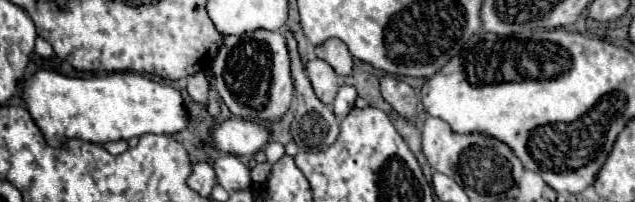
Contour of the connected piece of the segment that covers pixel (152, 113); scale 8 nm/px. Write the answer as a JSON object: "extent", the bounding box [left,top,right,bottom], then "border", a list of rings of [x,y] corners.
{"extent":[19,70,187,146],"border":[[[37,70],[19,82],[21,98],[51,146],[65,146],[67,138],[101,144],[129,140],[143,134],[175,134],[187,126],[181,92],[135,72],[71,77]]]}

